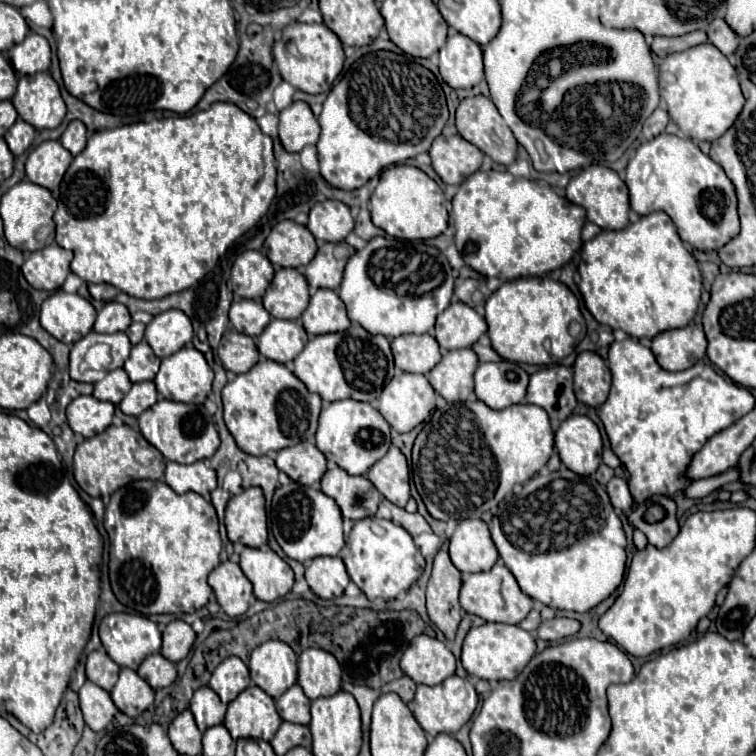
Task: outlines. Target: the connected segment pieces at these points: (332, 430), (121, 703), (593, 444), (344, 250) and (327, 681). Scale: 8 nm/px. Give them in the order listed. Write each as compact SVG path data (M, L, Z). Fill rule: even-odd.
M354 399L332 401L320 413L316 445L328 461L334 461L350 475L366 475L368 469L390 449L390 425L370 403L360 403Z
M132 669L120 671L120 679L110 695L116 707L128 717L142 715L154 703L154 689Z
M572 415L556 431L556 451L562 463L578 473L578 475L592 475L600 465L600 431L594 421L586 415Z
M320 243L316 257L304 269L310 289L312 291L316 291L316 289L336 291L336 287L342 281L344 265L350 255L352 255L352 249L346 243L338 243L338 245Z
M310 647L298 657L298 685L308 699L330 697L340 691L340 665L332 653Z

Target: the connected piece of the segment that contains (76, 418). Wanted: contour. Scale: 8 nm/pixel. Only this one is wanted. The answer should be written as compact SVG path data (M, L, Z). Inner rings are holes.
M76 397L68 405L66 415L74 433L82 437L94 437L112 423L114 405L108 401L98 401L96 397Z

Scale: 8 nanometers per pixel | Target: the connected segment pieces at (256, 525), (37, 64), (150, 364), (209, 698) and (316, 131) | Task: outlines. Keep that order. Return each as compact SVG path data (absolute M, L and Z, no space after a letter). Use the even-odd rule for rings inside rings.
M250 487L234 495L226 505L226 531L232 543L240 541L248 547L262 549L268 545L266 509L262 489Z
M30 33L22 43L8 51L8 59L18 75L34 75L48 71L50 67L50 45L42 35Z
M140 341L138 345L134 345L130 357L124 363L124 371L128 373L132 383L152 381L158 373L158 367L160 367L160 359L152 353L146 341Z
M200 687L190 701L190 711L196 719L198 729L204 733L208 727L220 725L224 721L226 705L220 701L216 691L212 691L210 687Z
M294 101L288 109L280 111L280 125L278 125L280 141L288 153L300 153L306 145L316 145L318 135L320 135L320 125L316 117L312 115L310 107L304 101Z

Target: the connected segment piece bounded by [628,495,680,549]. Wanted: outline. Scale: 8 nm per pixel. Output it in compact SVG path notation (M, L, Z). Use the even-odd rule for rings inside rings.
M666 495L653 496L650 502L640 504L630 513L628 523L632 527L640 529L648 537L648 543L654 545L654 547L658 547L658 549L662 549L670 541L674 541L674 537L680 531L678 519L676 519L676 503L674 503L672 497L666 497ZM652 504L662 505L666 509L666 519L664 521L660 521L660 523L646 523L642 519L642 513L645 513L646 509Z

